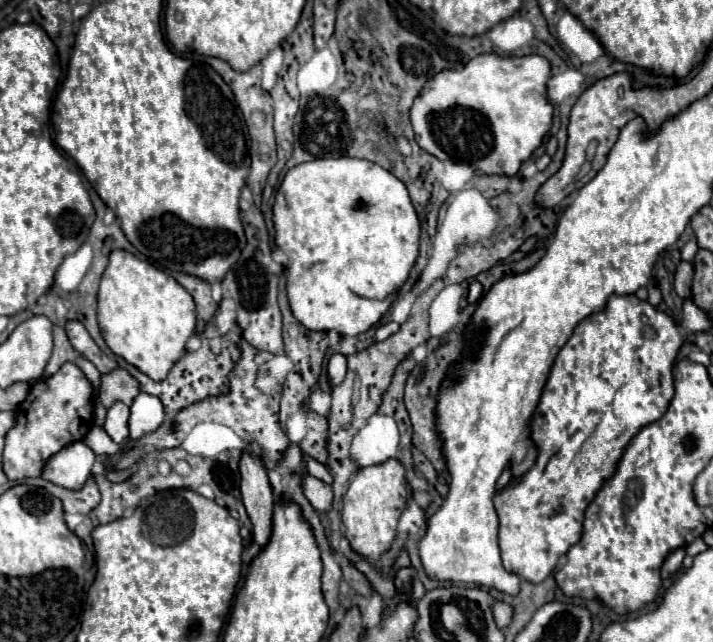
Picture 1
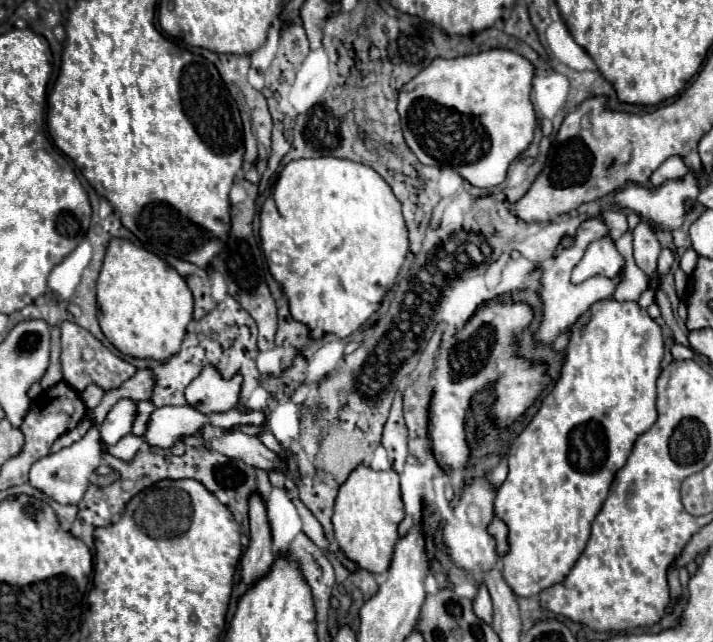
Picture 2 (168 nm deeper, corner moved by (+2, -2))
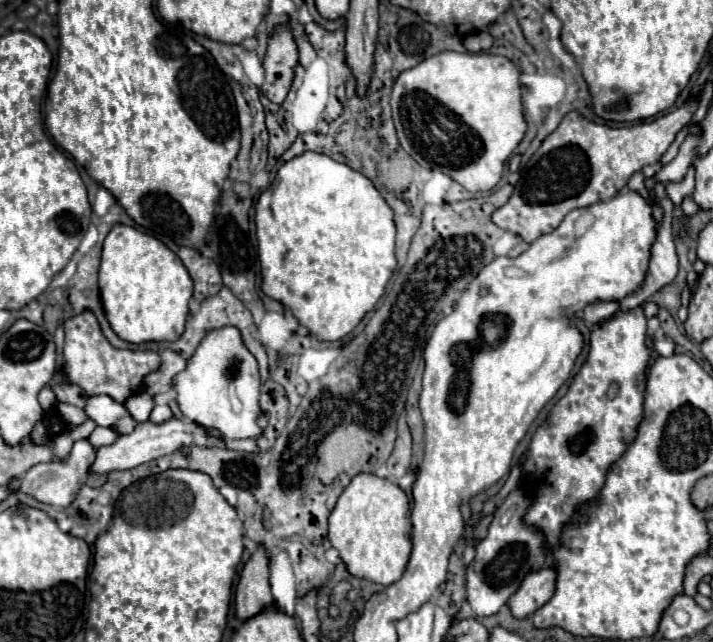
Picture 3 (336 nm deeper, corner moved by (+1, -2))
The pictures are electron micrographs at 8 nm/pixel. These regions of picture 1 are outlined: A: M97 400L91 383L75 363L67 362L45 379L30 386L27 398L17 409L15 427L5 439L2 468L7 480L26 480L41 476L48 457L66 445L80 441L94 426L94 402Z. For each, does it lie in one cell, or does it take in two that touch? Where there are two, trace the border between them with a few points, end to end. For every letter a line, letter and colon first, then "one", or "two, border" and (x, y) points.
A: one

